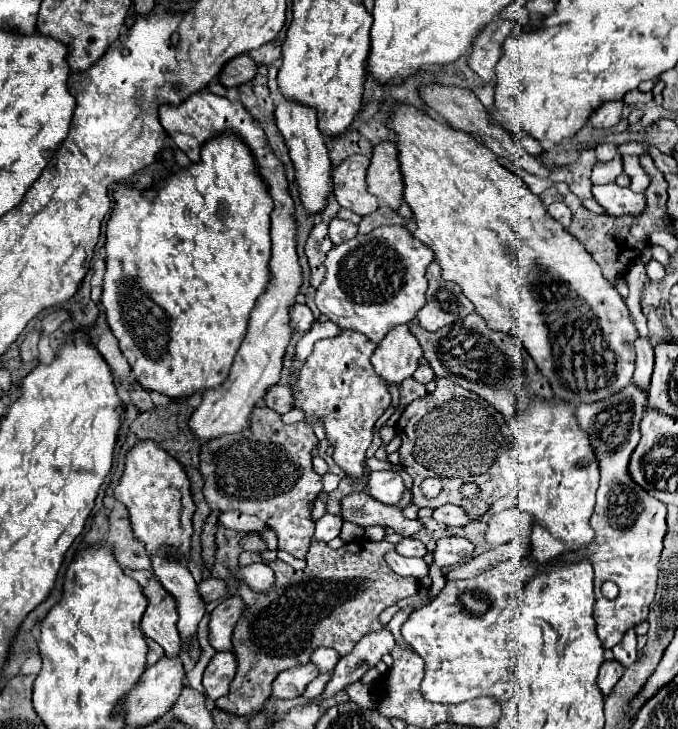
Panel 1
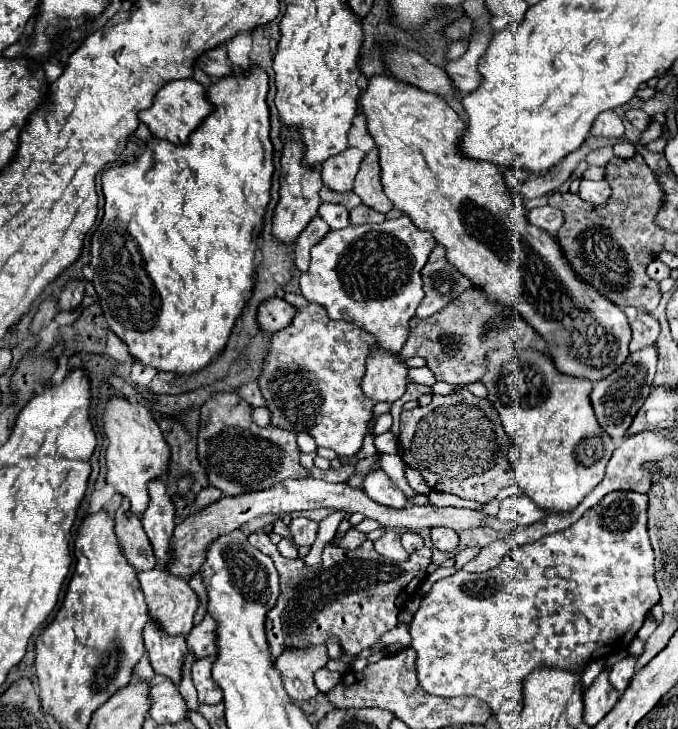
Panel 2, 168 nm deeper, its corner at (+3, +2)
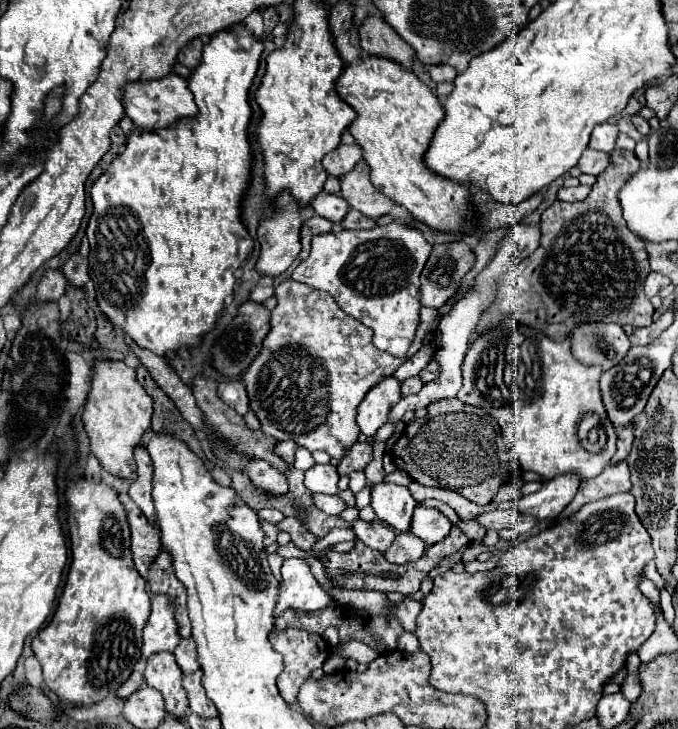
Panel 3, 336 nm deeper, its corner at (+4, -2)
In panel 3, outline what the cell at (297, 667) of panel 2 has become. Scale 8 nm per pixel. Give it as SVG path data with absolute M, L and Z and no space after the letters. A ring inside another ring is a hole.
M302 629L272 631L272 647L284 657L284 671L278 677L278 689L286 703L296 703L300 685L314 669L320 669L330 655L330 645L320 635Z

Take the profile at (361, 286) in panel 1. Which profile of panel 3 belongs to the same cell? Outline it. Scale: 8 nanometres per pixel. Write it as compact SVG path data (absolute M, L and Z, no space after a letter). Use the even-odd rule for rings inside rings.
M394 221L374 229L340 229L312 239L312 249L292 279L330 293L346 315L374 331L374 345L404 359L420 323L420 271L432 245L414 225Z

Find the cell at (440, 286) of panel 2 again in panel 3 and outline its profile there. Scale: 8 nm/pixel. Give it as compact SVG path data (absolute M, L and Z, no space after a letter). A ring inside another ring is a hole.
M462 241L434 245L422 271L422 307L442 307L462 285L462 277L474 267L476 255Z

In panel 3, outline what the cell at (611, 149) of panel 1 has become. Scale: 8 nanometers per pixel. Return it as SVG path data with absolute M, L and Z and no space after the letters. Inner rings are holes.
M586 149L582 153L582 159L578 161L580 171L590 175L600 175L608 165L610 165L610 155L602 151L594 151L594 149Z

